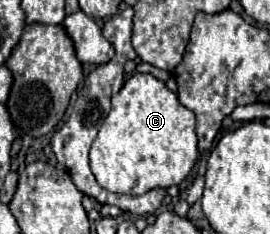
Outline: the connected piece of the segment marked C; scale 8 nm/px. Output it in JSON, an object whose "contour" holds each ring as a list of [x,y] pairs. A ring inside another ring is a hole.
{"contour":[[[135,72],[111,100],[111,112],[91,146],[91,170],[105,190],[139,196],[153,188],[181,184],[197,156],[195,114],[177,100],[165,82]]]}

